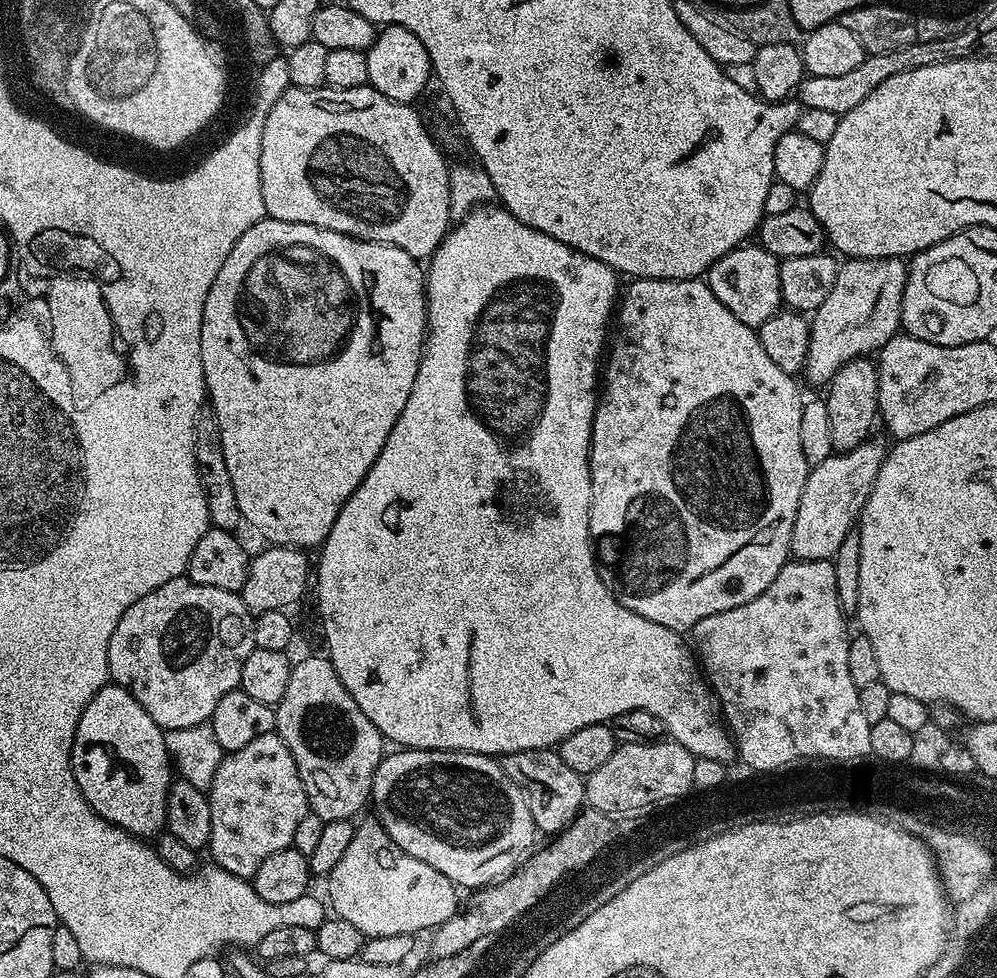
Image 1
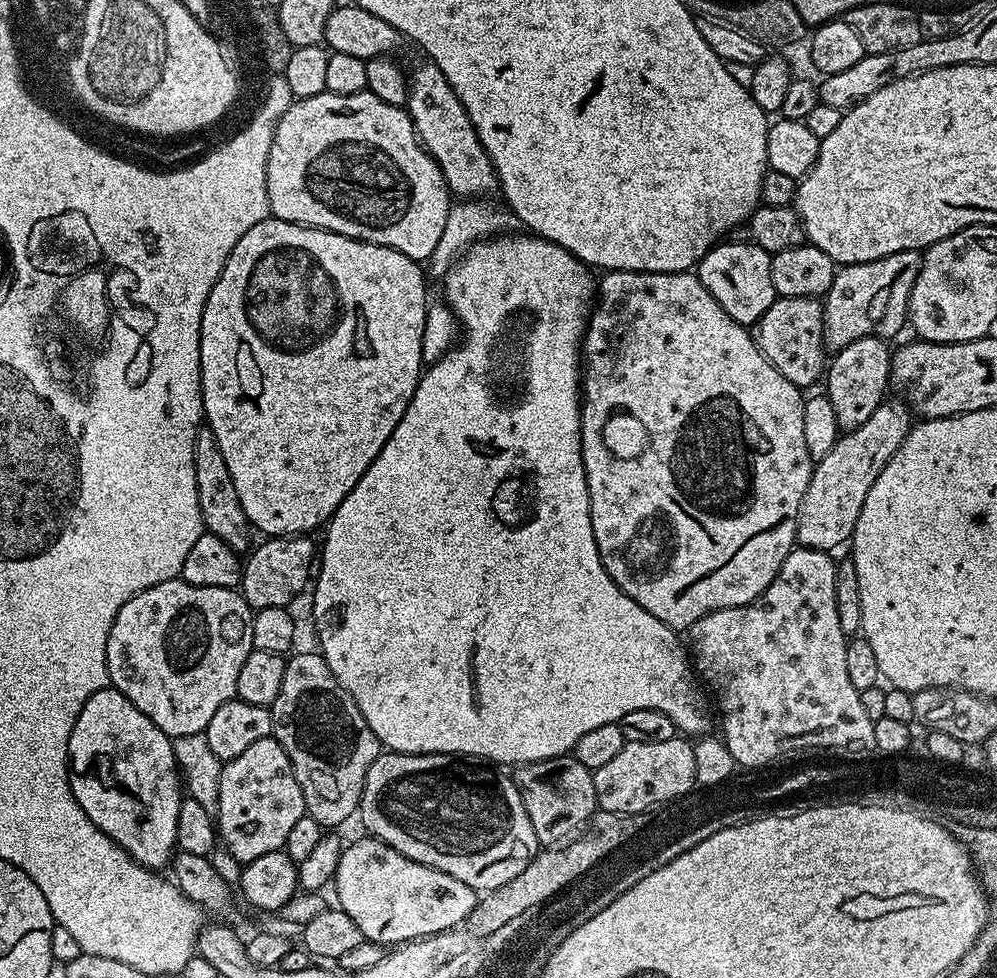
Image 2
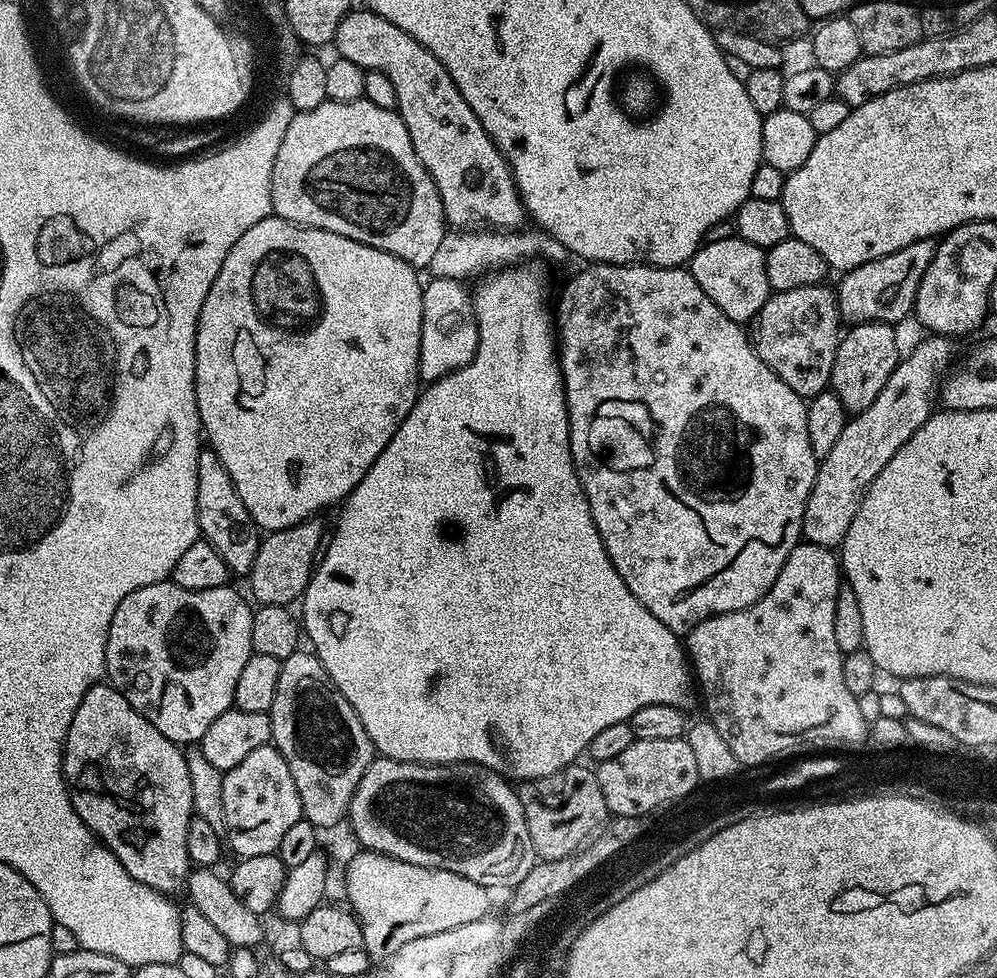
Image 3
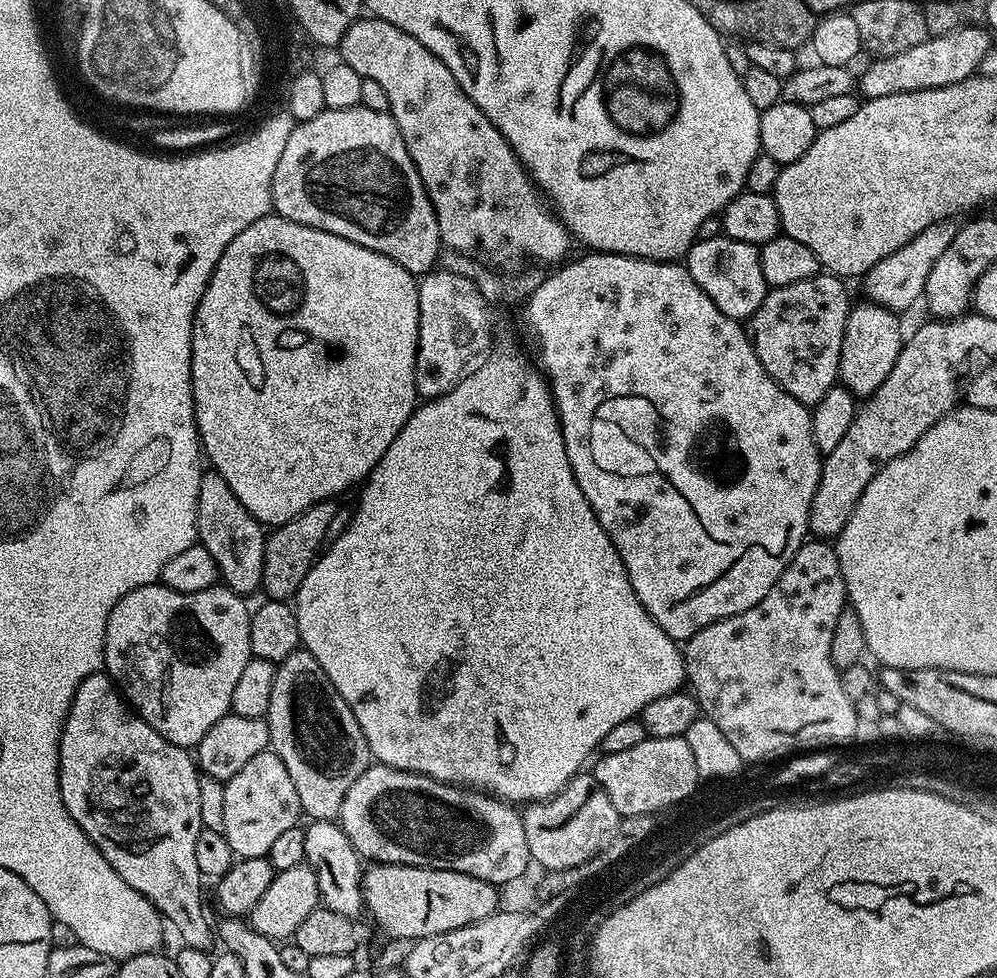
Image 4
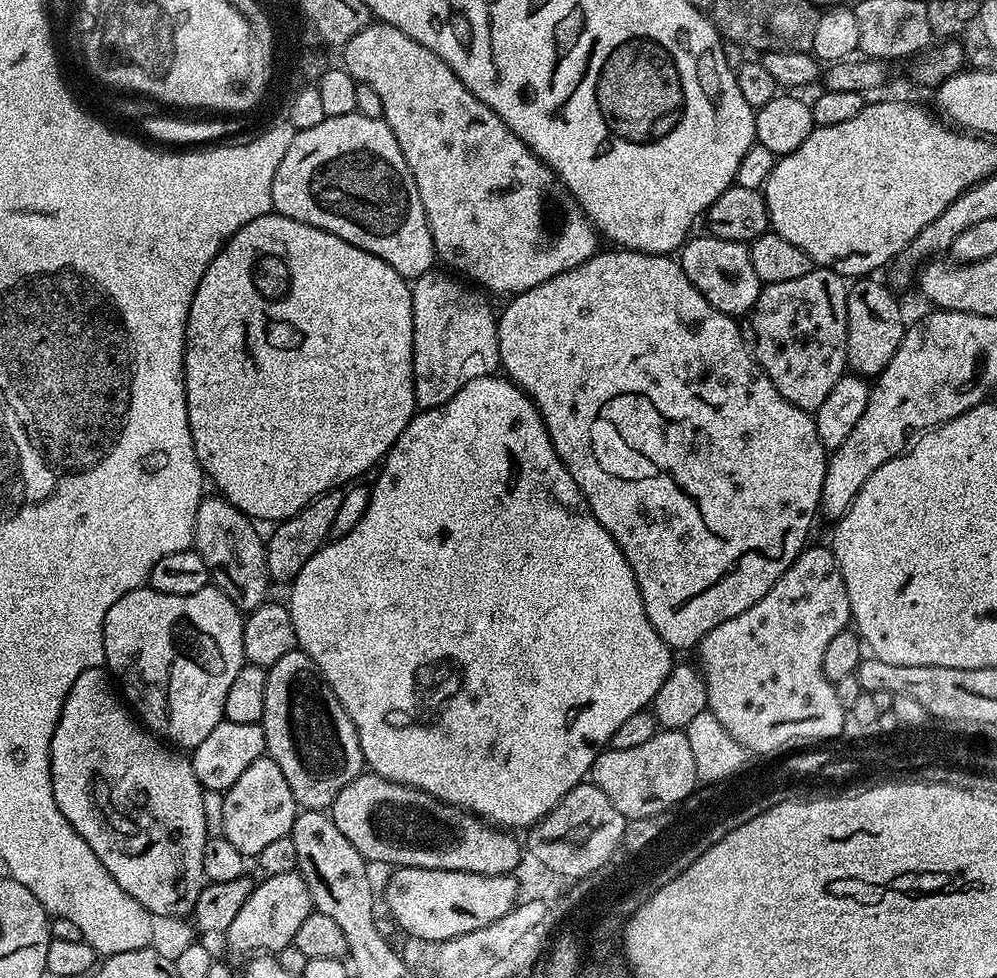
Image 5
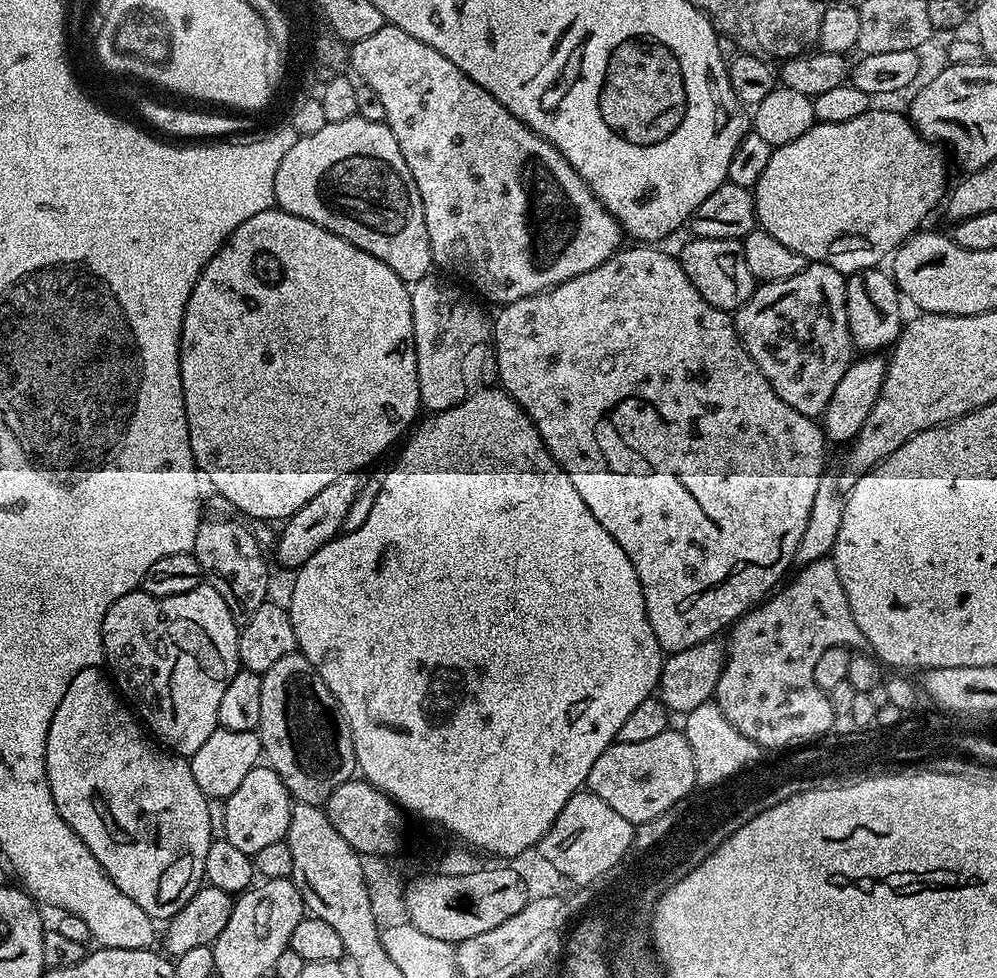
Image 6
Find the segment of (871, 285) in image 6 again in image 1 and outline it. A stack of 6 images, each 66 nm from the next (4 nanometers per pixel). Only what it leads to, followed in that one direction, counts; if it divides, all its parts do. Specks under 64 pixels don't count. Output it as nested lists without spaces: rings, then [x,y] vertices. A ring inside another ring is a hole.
[[[861,358],[846,362],[826,385],[826,410],[830,413],[830,442],[833,453],[849,452],[873,435],[872,427],[878,424],[880,391],[878,368],[871,359]]]

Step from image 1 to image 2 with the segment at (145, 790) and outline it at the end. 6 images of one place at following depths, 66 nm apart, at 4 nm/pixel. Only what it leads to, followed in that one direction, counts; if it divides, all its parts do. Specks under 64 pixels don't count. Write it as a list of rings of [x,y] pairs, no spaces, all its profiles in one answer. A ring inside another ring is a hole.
[[[111,686],[98,690],[98,694],[90,694],[86,706],[82,706],[78,714],[78,722],[74,722],[68,743],[68,781],[78,806],[86,810],[86,818],[90,818],[102,834],[126,849],[132,859],[153,870],[167,869],[177,851],[182,779],[172,745],[170,737],[158,730],[158,726],[154,726],[154,722],[130,702],[130,698]]]

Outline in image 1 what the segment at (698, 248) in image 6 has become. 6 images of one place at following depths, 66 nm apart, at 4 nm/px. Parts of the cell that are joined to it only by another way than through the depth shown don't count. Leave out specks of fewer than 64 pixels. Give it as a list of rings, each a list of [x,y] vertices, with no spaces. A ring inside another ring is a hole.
[[[748,247],[735,248],[718,258],[718,262],[708,267],[706,282],[714,298],[718,298],[718,302],[722,302],[722,306],[726,306],[726,310],[730,310],[734,318],[738,318],[738,322],[746,322],[746,326],[758,330],[762,322],[766,322],[766,318],[774,318],[774,314],[782,308],[778,282],[780,261],[765,248]]]

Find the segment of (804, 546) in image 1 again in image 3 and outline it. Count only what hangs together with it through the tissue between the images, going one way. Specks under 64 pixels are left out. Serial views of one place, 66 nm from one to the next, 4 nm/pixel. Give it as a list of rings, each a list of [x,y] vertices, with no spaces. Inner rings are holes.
[[[935,334],[925,337],[921,344],[913,346],[909,356],[907,353],[901,359],[873,404],[849,419],[830,454],[819,461],[814,486],[804,511],[802,536],[807,543],[839,549],[840,543],[846,538],[846,530],[850,530],[850,522],[854,522],[854,514],[858,514],[858,506],[862,506],[862,498],[870,482],[882,474],[882,466],[886,466],[894,454],[898,454],[914,430],[932,417],[942,387],[942,377],[949,371],[953,341],[947,336]]]

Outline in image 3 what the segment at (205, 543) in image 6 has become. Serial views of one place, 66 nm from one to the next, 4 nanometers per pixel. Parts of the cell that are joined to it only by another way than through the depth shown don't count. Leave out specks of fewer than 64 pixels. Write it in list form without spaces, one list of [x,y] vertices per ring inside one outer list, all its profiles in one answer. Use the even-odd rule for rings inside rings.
[[[211,450],[201,451],[198,458],[198,498],[196,499],[198,526],[203,540],[210,542],[222,560],[226,562],[229,573],[233,577],[247,577],[254,566],[254,558],[258,558],[258,546],[262,539],[261,529],[257,528],[250,510],[238,498],[238,490],[234,490],[234,482],[230,474],[226,474],[226,466]]]

